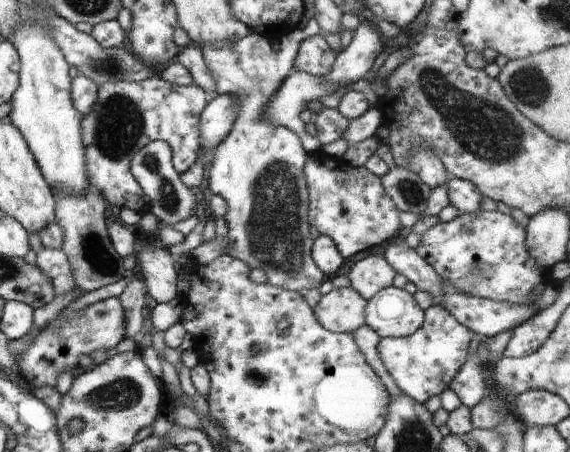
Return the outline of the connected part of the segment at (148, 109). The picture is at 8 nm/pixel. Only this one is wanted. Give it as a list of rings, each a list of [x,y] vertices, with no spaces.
[[[158,74],[140,83],[106,81],[97,86],[94,107],[80,123],[88,183],[101,192],[109,208],[134,209],[143,217],[151,212],[150,201],[130,172],[134,155],[147,143],[161,140],[170,147],[174,169],[179,173],[190,169],[200,152],[198,119],[209,103],[208,94],[193,84],[173,85]]]

